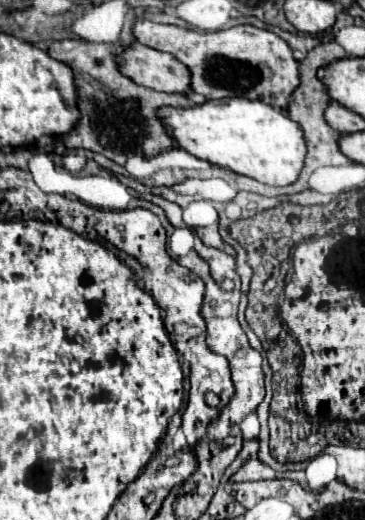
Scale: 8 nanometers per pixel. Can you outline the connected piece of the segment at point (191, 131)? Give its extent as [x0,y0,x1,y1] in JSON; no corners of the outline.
[158,97,306,185]

